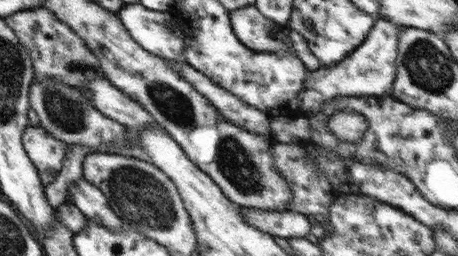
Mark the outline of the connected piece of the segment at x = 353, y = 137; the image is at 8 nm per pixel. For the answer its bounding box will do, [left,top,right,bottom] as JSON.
[327,110,369,144]

